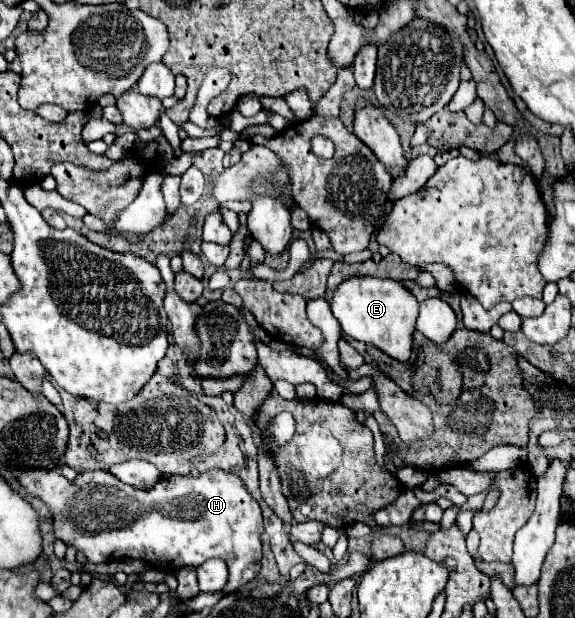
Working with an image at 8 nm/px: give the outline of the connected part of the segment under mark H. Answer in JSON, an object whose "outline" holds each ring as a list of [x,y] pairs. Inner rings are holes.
{"outline":[[[24,468],[18,470],[18,480],[28,494],[36,494],[52,510],[56,538],[74,544],[76,550],[82,552],[88,562],[102,564],[110,560],[122,560],[128,556],[128,558],[140,558],[142,562],[152,564],[162,572],[174,574],[182,566],[200,566],[208,558],[222,558],[226,560],[230,570],[228,582],[223,589],[226,594],[248,584],[260,572],[260,560],[262,560],[260,536],[264,532],[262,512],[256,500],[248,494],[244,482],[232,472],[214,468],[210,472],[202,472],[198,478],[170,476],[170,478],[162,478],[150,490],[132,488],[120,482],[110,472],[100,472],[100,470],[78,474],[74,482],[68,482],[56,470]]]}

